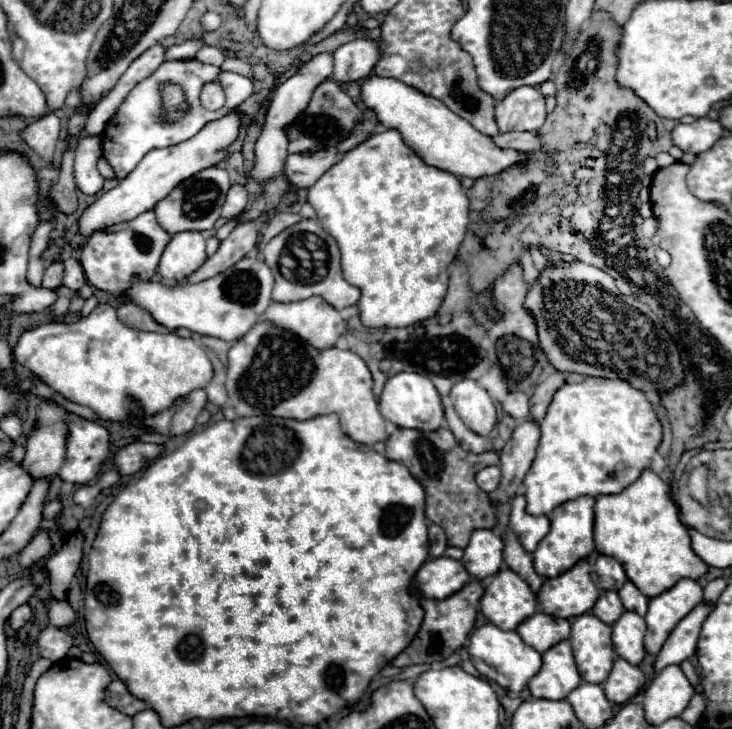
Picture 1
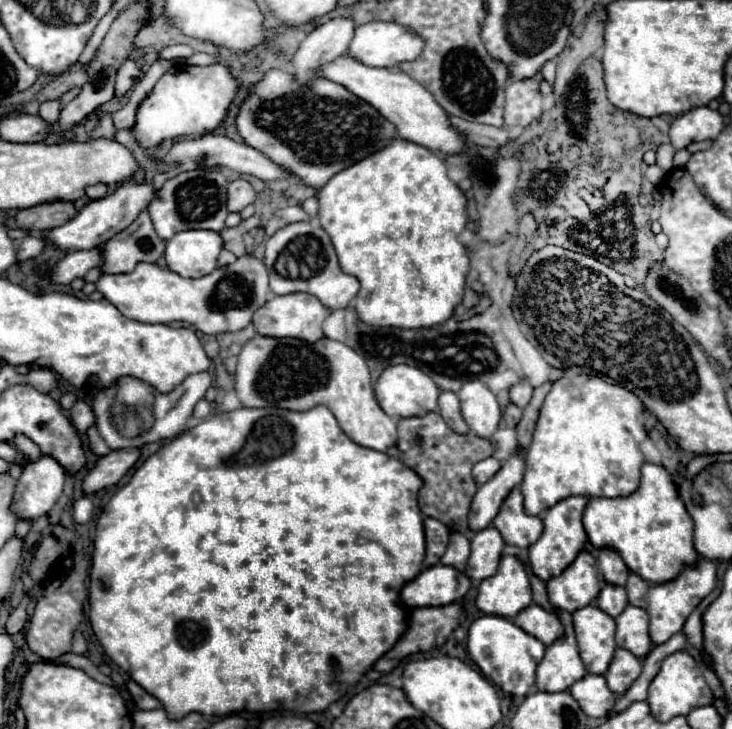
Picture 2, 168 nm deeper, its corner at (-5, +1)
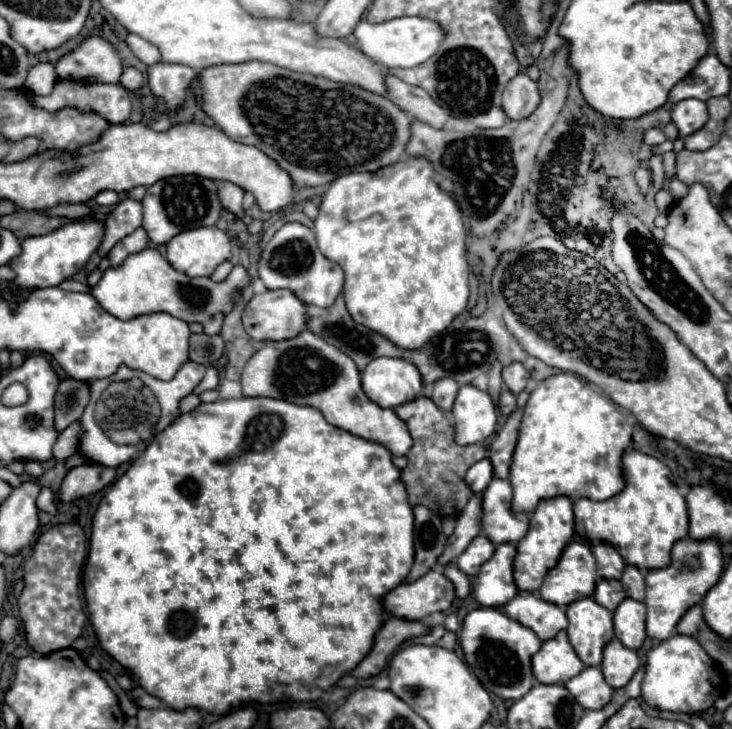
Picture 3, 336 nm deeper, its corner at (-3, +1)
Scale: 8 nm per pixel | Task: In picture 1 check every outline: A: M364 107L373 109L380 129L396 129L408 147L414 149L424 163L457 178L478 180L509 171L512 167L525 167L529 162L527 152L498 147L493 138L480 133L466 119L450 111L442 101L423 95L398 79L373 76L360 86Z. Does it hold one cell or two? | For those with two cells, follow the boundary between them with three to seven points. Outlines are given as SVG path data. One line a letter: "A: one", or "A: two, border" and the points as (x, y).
A: one

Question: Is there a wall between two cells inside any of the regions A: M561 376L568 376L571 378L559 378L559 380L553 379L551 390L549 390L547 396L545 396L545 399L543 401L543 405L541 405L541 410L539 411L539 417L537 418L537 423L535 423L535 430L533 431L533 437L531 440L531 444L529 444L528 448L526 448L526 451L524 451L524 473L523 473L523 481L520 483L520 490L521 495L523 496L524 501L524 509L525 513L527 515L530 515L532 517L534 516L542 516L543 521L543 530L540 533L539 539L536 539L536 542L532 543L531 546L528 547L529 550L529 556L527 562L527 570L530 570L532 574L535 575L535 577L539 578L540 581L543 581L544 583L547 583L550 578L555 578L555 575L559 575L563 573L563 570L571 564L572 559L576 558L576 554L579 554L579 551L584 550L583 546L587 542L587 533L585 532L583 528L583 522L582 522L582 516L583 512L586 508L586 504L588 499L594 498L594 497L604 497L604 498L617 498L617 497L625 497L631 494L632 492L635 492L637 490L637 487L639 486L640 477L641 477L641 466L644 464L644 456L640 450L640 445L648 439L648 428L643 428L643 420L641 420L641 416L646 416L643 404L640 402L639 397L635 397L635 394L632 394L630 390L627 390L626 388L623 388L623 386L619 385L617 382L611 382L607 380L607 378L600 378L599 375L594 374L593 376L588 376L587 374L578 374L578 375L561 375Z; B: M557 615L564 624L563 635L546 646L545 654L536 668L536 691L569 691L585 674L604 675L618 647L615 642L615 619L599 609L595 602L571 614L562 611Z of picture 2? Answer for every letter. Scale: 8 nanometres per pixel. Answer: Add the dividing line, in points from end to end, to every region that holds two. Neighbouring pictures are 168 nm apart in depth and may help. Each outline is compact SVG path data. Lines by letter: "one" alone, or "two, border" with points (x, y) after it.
A: two, border (588, 498), (584, 495), (569, 495), (551, 505), (542, 516)
B: two, border (571, 614), (578, 654), (588, 672)

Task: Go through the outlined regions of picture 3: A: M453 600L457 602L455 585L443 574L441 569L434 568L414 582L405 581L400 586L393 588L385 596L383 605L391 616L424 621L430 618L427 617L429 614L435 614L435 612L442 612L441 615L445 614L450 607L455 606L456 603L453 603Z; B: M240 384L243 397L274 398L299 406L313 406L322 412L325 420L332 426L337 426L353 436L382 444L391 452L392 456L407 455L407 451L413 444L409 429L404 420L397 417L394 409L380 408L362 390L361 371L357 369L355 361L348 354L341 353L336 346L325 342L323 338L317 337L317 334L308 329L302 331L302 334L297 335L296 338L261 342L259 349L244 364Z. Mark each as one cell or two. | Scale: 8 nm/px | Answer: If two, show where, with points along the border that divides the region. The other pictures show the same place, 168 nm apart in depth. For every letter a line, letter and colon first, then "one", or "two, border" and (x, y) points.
A: one
B: one

